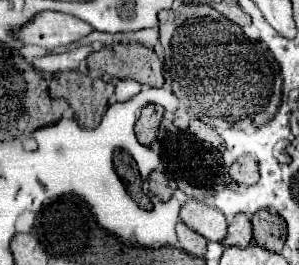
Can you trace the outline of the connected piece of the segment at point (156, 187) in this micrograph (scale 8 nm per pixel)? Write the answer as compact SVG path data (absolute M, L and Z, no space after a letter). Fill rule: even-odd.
M151 172L149 178L147 178L147 184L149 184L149 190L159 196L161 200L169 200L173 196L173 188L169 186L169 180L163 172Z

